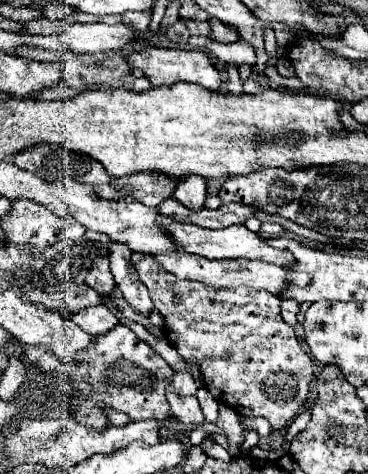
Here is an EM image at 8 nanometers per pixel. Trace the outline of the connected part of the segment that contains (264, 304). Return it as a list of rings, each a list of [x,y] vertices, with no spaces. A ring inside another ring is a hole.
[[[133,254],[131,262],[139,274],[139,280],[147,286],[155,308],[165,320],[167,340],[187,362],[197,362],[201,366],[203,382],[211,396],[231,406],[241,416],[263,416],[265,420],[269,420],[273,430],[283,430],[285,426],[289,426],[299,410],[305,406],[311,380],[315,378],[315,364],[301,348],[295,330],[283,322],[279,298],[265,290],[249,290],[243,286],[213,288],[201,282],[177,280],[173,274],[161,270],[147,254]]]

